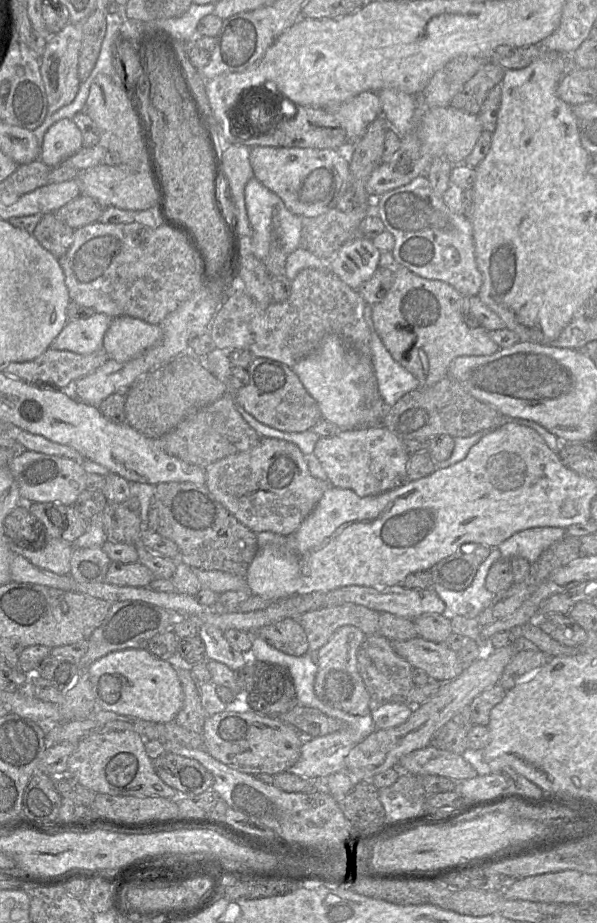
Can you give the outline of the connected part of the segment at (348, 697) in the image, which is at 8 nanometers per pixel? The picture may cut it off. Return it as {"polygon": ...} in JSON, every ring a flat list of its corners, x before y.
{"polygon":[[346,625,337,629,329,641,316,652,317,673,314,692,318,699,351,715,370,714,373,699,358,671,357,652,366,635,357,627]]}

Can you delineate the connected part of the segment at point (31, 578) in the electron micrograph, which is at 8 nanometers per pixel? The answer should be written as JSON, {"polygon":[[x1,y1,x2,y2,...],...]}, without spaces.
{"polygon":[[12,553,10,577,11,581,14,582,34,583,66,591,75,591,75,580,69,574,58,575,49,570,39,568,16,553]]}

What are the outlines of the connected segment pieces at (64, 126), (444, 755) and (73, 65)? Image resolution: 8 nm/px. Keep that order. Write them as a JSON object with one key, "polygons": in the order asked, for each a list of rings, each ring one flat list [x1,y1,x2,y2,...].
{"polygons":[[[61,119,45,133,39,160,50,168,55,168,82,147,83,137,77,125,71,119]],[[431,745,403,756,397,768,402,773,416,776,439,775,454,781,464,781,478,776,476,770,462,755]],[[69,22,58,33,47,40,45,50,40,58,40,73,48,102,48,114,52,115,60,108,70,104,76,97,80,79,78,76,78,58,82,47,83,22]]]}

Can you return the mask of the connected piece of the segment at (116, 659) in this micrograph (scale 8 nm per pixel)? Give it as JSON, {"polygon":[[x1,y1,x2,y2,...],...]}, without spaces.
{"polygon":[[147,648,117,650,99,658,90,665,89,678,96,709,149,722,167,723,174,721,183,705,183,690,176,671,176,658,162,660,152,655]]}

